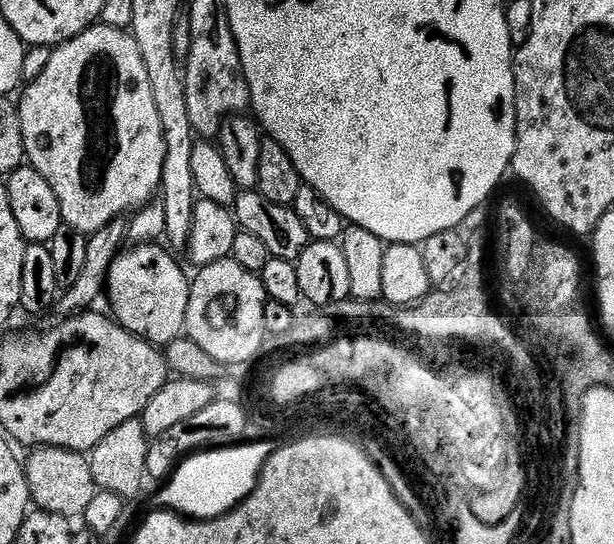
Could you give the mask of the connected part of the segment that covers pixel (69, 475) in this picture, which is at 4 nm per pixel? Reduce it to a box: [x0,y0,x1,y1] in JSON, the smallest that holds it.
[23,447,98,521]

